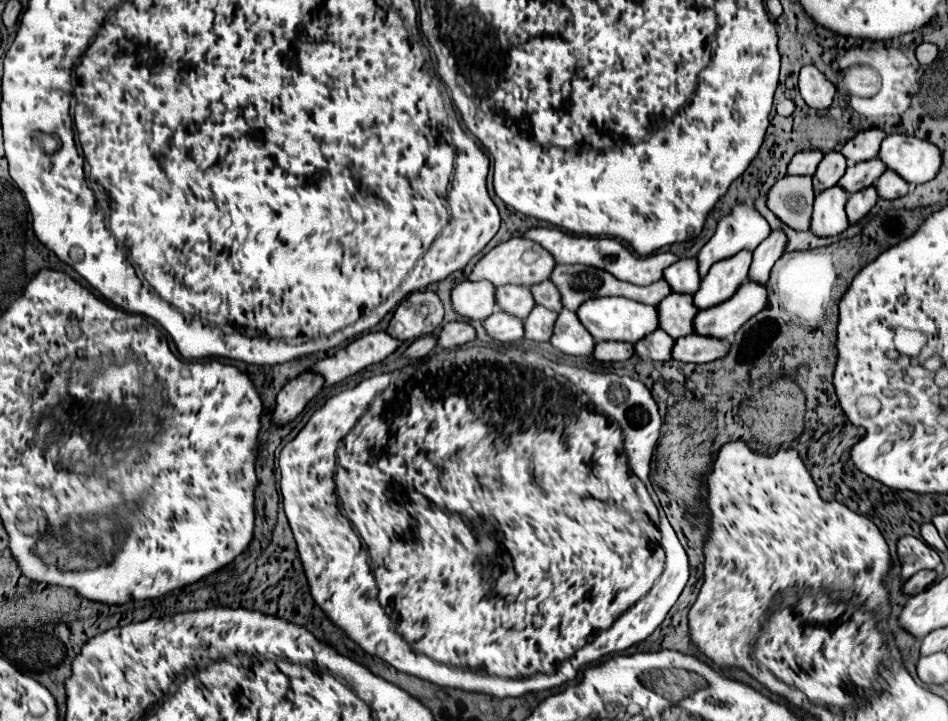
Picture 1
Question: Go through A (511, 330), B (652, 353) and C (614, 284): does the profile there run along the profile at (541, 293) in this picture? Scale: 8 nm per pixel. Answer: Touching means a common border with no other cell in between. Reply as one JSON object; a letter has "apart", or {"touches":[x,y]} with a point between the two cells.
{"A":"apart","B":"apart","C":{"touches":[557,291]}}

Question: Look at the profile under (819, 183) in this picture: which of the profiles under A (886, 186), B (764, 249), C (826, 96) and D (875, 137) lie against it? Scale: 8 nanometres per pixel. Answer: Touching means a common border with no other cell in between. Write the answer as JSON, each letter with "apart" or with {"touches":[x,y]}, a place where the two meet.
{"A":"apart","B":"apart","C":"apart","D":{"touches":[844,156]}}

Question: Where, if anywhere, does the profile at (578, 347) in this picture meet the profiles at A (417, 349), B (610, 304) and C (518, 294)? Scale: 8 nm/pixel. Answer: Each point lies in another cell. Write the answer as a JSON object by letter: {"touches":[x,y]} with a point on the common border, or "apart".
{"A":"apart","B":{"touches":[584,327]},"C":"apart"}

